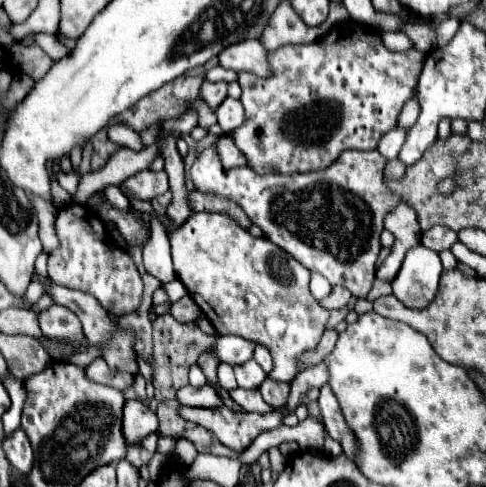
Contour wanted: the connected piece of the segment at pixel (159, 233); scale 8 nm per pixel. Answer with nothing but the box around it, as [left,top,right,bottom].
[144,221,176,283]

